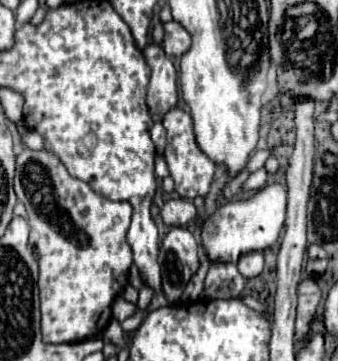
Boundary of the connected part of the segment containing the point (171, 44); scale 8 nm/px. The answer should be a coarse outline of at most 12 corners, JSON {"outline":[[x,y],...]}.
{"outline":[[177,21],[163,23],[165,53],[181,57],[191,35]]}

